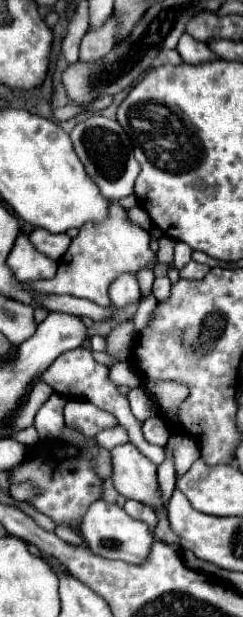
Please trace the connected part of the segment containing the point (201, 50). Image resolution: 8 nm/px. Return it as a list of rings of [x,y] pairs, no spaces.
[[[188,33],[182,35],[182,39],[178,41],[176,51],[180,53],[184,63],[192,63],[192,65],[206,63],[206,61],[216,61],[218,59],[218,55],[214,55],[214,51],[210,51],[210,47],[206,43],[194,41]]]

